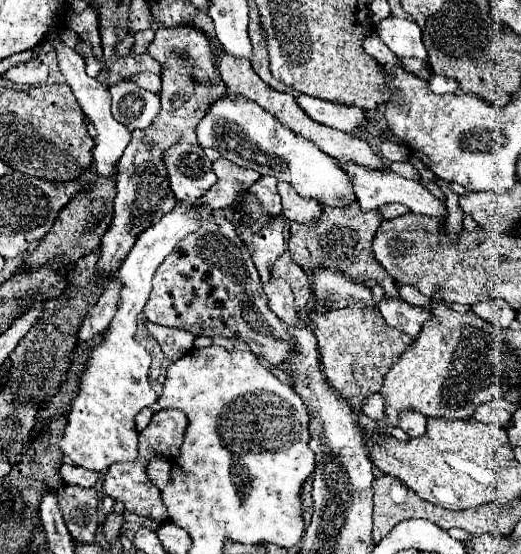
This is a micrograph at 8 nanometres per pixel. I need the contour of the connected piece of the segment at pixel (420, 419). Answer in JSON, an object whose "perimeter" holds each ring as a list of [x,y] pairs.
{"perimeter":[[[405,409],[399,413],[399,427],[409,435],[409,437],[421,437],[425,435],[425,415],[413,409]]]}

